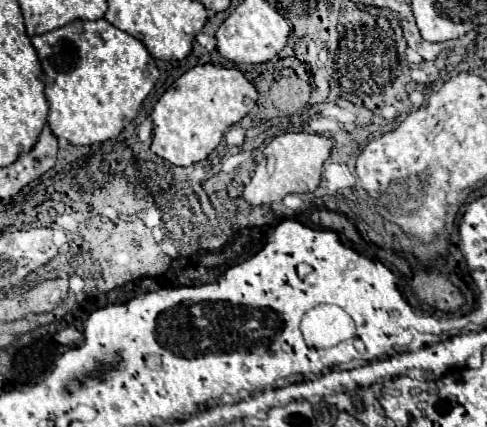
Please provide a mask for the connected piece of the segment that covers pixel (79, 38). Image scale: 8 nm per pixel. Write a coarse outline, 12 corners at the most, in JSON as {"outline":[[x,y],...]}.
{"outline":[[106,19],[32,45],[48,123],[72,145],[116,137],[160,73]]}

